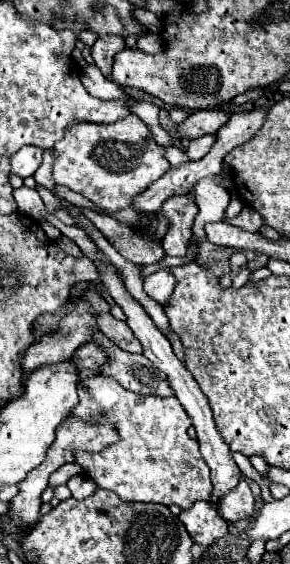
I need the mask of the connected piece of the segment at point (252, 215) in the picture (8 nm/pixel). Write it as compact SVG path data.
M245 206L239 216L227 218L227 222L229 222L229 224L235 224L235 226L239 226L239 228L243 228L245 232L259 232L261 226L263 226L263 220L261 220L259 212L255 212L255 210L249 208L249 206Z

